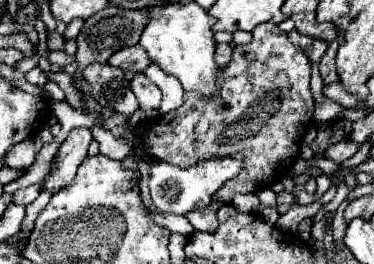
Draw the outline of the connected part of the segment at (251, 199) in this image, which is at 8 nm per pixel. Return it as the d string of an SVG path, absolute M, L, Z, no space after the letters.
M255 193L235 195L232 205L240 212L249 214L258 213L261 207L259 198Z

